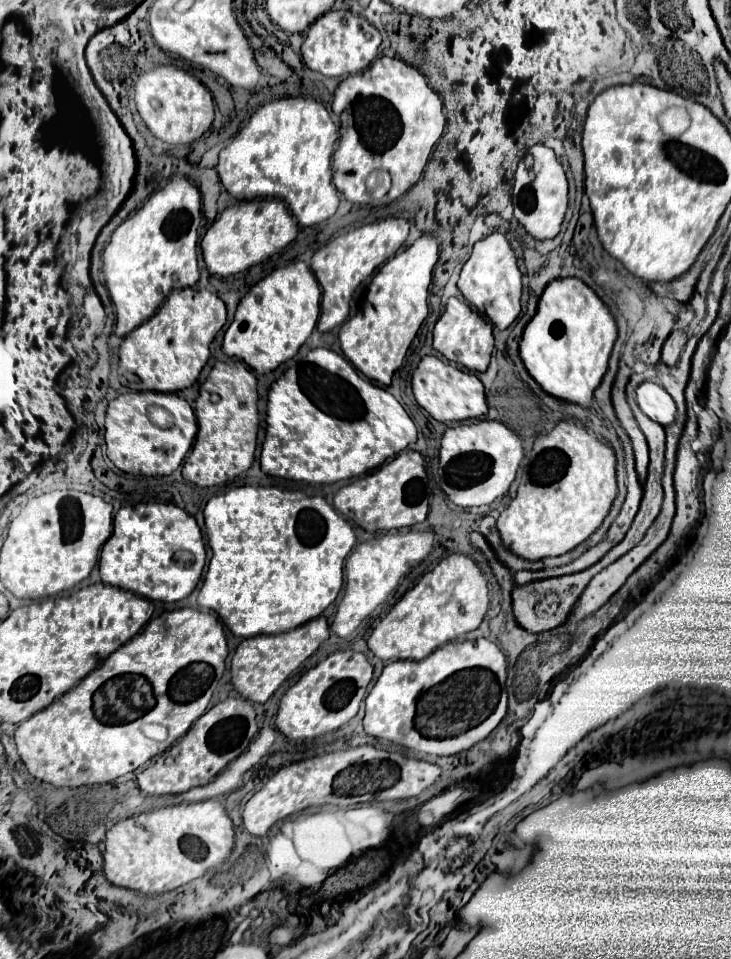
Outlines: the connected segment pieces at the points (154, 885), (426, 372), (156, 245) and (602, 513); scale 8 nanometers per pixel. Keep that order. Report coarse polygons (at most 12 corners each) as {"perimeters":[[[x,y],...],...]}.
{"perimeters":[[[221,800],[115,822],[105,878],[143,894],[221,864],[233,822]],[[437,356],[413,372],[413,394],[449,424],[487,414],[475,372]],[[171,178],[113,232],[115,336],[199,282],[201,192]],[[579,420],[533,444],[497,518],[521,558],[585,542],[617,496],[617,456]]]}

